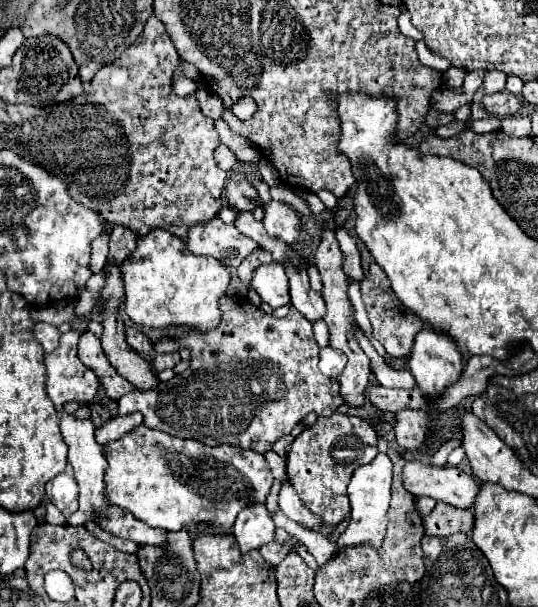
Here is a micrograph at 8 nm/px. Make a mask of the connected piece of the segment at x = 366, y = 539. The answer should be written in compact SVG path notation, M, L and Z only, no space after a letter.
M377 454L371 464L359 466L349 484L349 500L351 500L351 524L339 536L337 548L351 548L357 544L373 544L381 546L387 528L387 508L391 500L391 460L387 454Z

